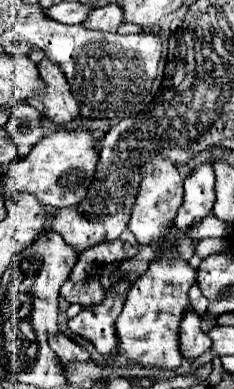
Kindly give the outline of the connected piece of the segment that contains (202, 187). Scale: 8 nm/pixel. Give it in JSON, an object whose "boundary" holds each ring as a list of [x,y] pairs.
{"boundary":[[[208,162],[198,164],[184,178],[184,200],[174,224],[186,228],[192,222],[208,216],[214,204],[214,170]]]}

